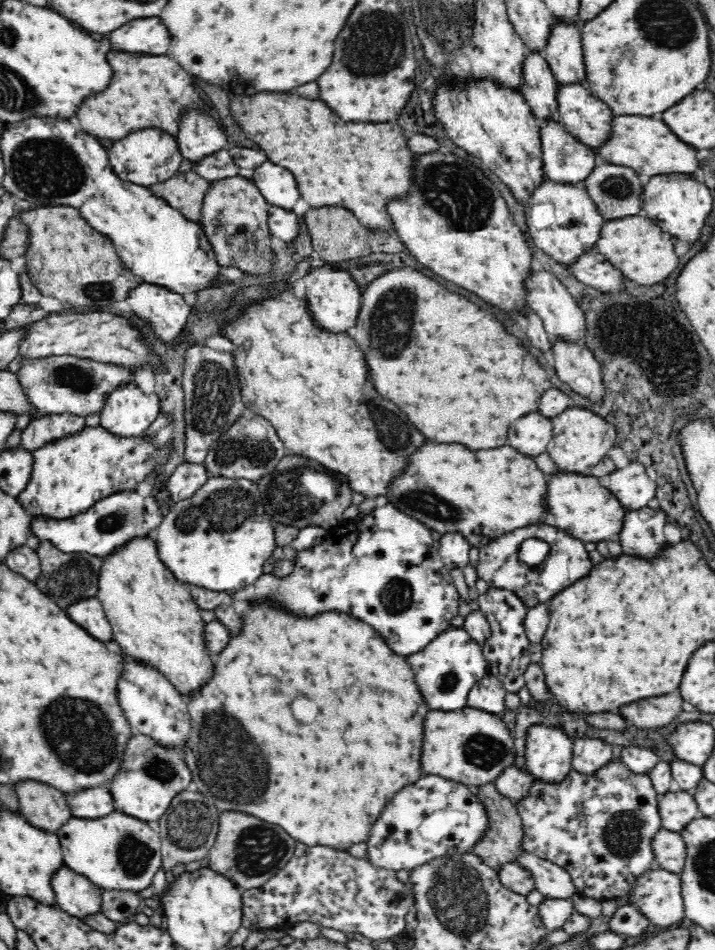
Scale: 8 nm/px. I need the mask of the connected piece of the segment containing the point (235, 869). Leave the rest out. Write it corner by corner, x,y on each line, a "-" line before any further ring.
236,811
219,814
216,842
208,853
208,868
225,876
240,891
259,888
282,869
295,853
296,841
282,828
259,818

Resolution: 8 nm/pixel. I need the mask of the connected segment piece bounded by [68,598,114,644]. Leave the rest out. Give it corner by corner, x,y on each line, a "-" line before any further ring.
98,598
86,599
84,602
74,604
72,608
68,608
70,616
74,616
74,620
78,620
78,624
82,624
82,628
86,628
94,638
112,641
113,631
106,617
106,610
102,608
102,602

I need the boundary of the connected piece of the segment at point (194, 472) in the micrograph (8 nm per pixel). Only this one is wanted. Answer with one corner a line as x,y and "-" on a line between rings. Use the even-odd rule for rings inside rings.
184,461
179,464
166,485
174,501
190,498
197,490
210,480
208,469
204,463

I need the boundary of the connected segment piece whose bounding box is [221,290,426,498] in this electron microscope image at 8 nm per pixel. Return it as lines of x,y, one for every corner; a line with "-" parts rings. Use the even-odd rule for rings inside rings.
292,290
284,291
276,298
247,307
242,320
222,328
221,334
238,346
234,355
240,368
245,404
272,423
289,454
302,454
329,471
343,474
352,493
358,492
365,498
388,496
394,492
392,484
398,476
406,474
410,458
426,444
426,438
404,412
366,384
362,352
358,352
354,340
347,334
331,335
318,330
306,306
306,300
298,300

